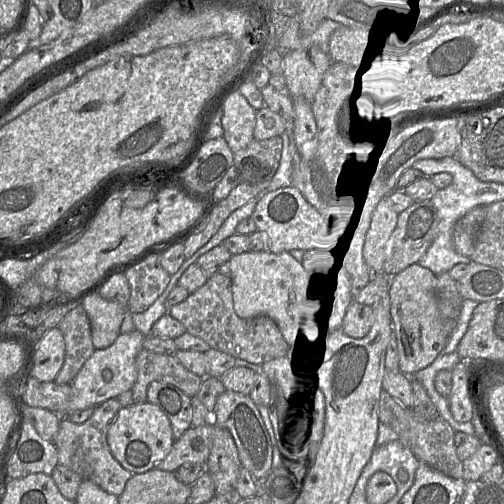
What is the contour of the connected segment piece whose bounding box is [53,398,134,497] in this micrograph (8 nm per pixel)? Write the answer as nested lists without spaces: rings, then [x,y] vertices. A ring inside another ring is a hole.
[[[111,398],[94,407],[92,416],[84,423],[77,424],[67,418],[61,419],[53,442],[58,451],[59,464],[68,467],[83,479],[94,482],[104,491],[117,497],[122,494],[127,481],[134,474],[114,458],[107,443],[108,428],[121,407],[117,398]]]

